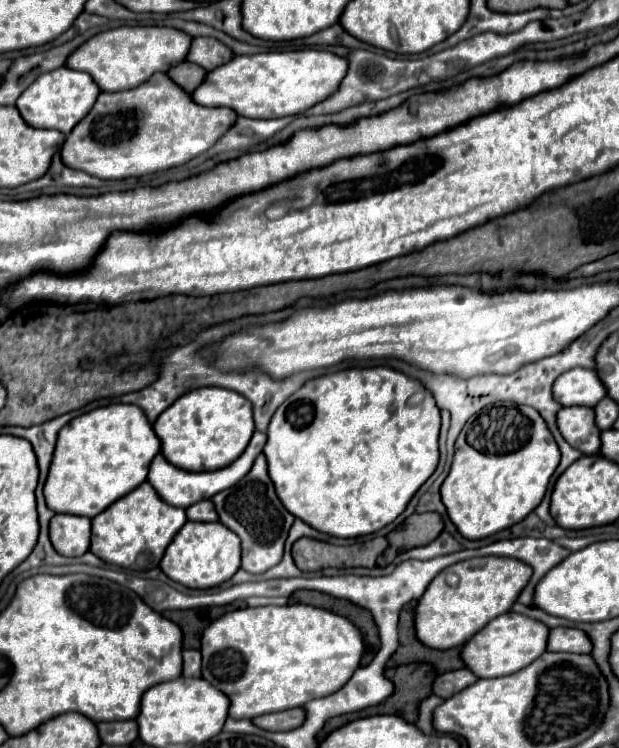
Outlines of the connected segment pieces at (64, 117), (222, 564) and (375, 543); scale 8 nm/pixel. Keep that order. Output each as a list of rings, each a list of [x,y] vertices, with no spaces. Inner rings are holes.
[[[63,66],[39,76],[39,80],[35,80],[35,84],[31,84],[27,92],[23,92],[17,108],[29,126],[55,128],[63,134],[69,134],[73,126],[87,116],[87,112],[93,108],[99,94],[101,94],[101,88],[95,84],[95,80],[87,72],[79,72],[79,70],[71,70]]]
[[[187,522],[181,532],[167,546],[165,556],[161,560],[161,570],[175,582],[187,588],[215,588],[229,580],[241,566],[241,546],[239,536],[231,532],[221,522]]]
[[[301,538],[293,546],[293,560],[299,570],[315,572],[315,568],[351,568],[365,566],[373,568],[377,556],[387,548],[385,538],[373,538],[365,544],[335,546],[313,538]]]

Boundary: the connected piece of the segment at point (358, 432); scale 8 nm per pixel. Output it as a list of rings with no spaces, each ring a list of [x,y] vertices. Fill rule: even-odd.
[[[349,368],[349,370],[341,370],[341,372],[333,372],[315,380],[309,380],[307,384],[303,384],[303,388],[299,388],[299,392],[291,394],[275,412],[275,416],[271,418],[269,430],[267,430],[267,444],[263,454],[267,456],[267,464],[269,464],[269,476],[275,484],[277,496],[283,502],[283,506],[297,518],[301,518],[303,522],[311,524],[315,530],[331,534],[331,536],[339,536],[339,538],[355,538],[355,536],[365,536],[371,532],[381,530],[383,526],[391,524],[409,504],[409,500],[413,498],[413,494],[425,484],[425,480],[435,472],[437,464],[439,464],[439,428],[441,428],[441,418],[439,418],[439,408],[435,406],[433,396],[413,378],[407,378],[401,372],[395,372],[391,368]],[[421,392],[423,398],[417,404],[409,404],[409,398],[413,394]]]

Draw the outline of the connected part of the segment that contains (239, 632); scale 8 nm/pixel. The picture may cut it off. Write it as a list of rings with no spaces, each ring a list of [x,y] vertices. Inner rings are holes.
[[[307,604],[233,610],[213,620],[201,636],[203,678],[229,696],[229,716],[237,720],[253,720],[263,714],[299,708],[305,706],[309,700],[335,694],[359,668],[363,652],[365,644],[361,630],[351,624],[349,618]]]

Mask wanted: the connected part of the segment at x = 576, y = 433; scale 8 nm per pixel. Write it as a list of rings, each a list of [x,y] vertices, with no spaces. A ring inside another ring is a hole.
[[[587,406],[561,408],[557,414],[557,424],[559,424],[563,438],[573,448],[579,448],[583,454],[597,454],[599,452],[601,430],[595,424],[593,408],[587,408]]]

